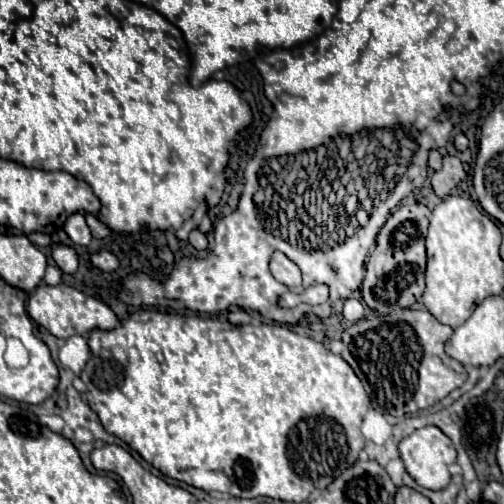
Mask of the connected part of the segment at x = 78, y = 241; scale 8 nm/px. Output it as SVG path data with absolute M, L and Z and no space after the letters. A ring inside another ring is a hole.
M80 212L68 216L68 220L64 224L64 230L66 230L66 234L68 234L68 238L74 246L88 246L90 240L92 240L90 228L84 220L84 214L80 214Z

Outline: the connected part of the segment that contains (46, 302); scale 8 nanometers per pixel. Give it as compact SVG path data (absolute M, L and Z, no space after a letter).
M40 284L30 294L28 314L30 314L32 320L36 320L44 328L48 328L58 338L70 338L70 336L76 336L76 334L86 336L92 330L112 330L118 324L118 318L110 310L108 304L104 304L102 300L88 296L88 294L84 294L84 292L80 292L72 286L66 286L66 284L58 284L58 286Z

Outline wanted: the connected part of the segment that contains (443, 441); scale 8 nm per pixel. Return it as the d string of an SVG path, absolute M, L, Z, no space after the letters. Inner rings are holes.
M424 426L412 432L398 448L408 474L420 486L430 490L442 490L448 486L448 466L456 462L456 450L438 426Z

